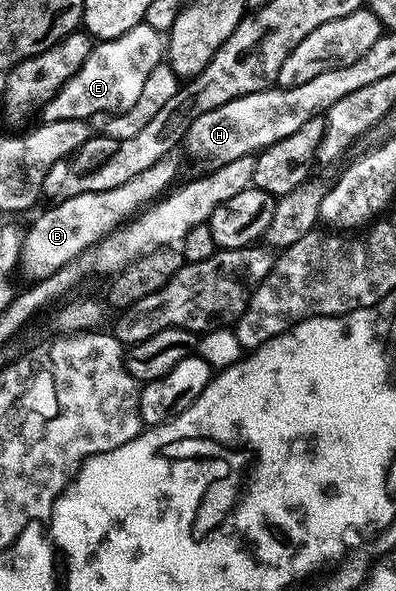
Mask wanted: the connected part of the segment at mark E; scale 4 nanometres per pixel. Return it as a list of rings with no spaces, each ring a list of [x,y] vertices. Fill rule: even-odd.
[[[144,24],[123,32],[123,36],[118,38],[98,41],[79,68],[79,72],[75,72],[75,76],[71,76],[71,80],[63,83],[61,90],[44,105],[44,121],[54,122],[55,120],[75,120],[76,118],[87,120],[95,113],[115,115],[130,109],[143,89],[141,80],[147,80],[147,78],[143,78],[143,74],[147,70],[145,64],[149,64],[151,67],[151,64],[155,64],[155,58],[164,59],[165,57],[166,39],[163,34]],[[119,52],[125,52],[125,54],[135,52],[135,58],[127,58],[129,62],[133,60],[135,74],[133,74],[133,78],[127,78],[127,86],[125,88],[121,86],[121,90],[119,90],[119,60],[125,60],[125,56],[121,58]],[[137,52],[145,52],[147,56],[141,58]]]

